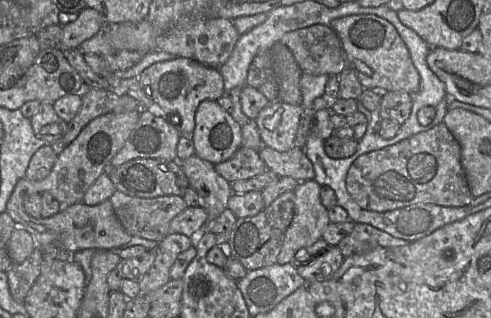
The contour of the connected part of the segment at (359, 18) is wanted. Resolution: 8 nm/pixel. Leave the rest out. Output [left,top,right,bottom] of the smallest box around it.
[330,14,420,94]

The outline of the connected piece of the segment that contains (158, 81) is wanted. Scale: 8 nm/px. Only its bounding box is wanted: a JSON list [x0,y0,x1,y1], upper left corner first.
[127,57,224,138]

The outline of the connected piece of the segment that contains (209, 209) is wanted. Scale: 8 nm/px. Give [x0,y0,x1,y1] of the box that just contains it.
[179,154,233,225]

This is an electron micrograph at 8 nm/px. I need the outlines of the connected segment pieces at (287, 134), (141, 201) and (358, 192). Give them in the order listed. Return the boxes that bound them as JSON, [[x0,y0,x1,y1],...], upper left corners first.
[[255,100,302,152],[109,190,187,242],[346,122,474,212]]

